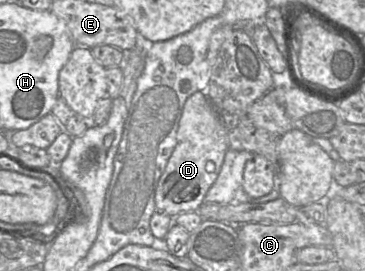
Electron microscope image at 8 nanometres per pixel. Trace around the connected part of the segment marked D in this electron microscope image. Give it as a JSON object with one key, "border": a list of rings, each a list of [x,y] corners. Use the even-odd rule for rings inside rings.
{"border":[[[195,92],[184,104],[176,146],[156,187],[156,210],[173,218],[181,213],[197,211],[217,179],[228,149],[227,130],[206,92]]]}

